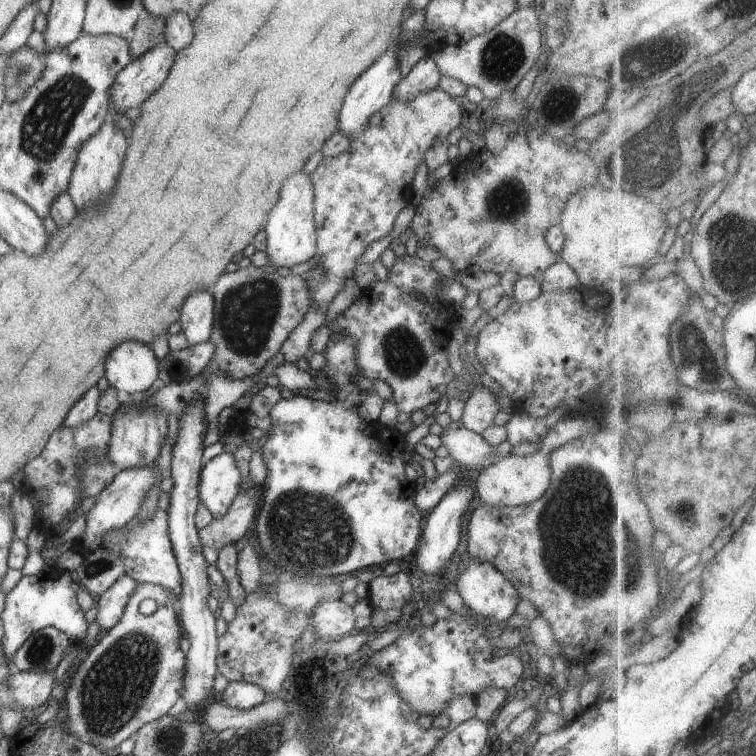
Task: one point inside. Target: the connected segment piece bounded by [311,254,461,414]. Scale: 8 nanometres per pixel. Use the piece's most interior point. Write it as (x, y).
(402, 340)

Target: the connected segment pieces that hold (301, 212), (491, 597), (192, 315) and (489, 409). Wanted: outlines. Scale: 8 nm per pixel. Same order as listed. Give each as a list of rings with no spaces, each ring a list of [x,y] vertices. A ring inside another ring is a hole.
[[[302,170],[286,179],[280,191],[279,201],[269,210],[263,229],[266,233],[267,242],[265,251],[270,265],[289,270],[291,266],[311,260],[316,254],[314,191],[309,176]]]
[[[466,556],[456,584],[466,607],[497,623],[505,622],[516,613],[522,599],[518,589],[492,563],[481,561],[478,557]]]
[[[198,289],[182,304],[179,318],[181,331],[187,336],[189,345],[209,340],[214,324],[215,298],[210,289]]]
[[[477,385],[465,401],[460,425],[481,434],[492,426],[498,412],[500,412],[498,395],[485,385]]]

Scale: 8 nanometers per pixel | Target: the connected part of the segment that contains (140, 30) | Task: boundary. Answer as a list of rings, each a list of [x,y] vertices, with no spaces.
[[[143,14],[136,21],[128,39],[130,54],[133,60],[138,60],[146,52],[158,45],[165,44],[165,26],[167,20]]]

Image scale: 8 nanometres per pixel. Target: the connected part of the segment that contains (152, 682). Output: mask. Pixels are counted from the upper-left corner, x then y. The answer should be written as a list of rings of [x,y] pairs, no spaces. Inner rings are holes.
[[[138,583],[135,591],[130,595],[130,598],[127,600],[126,608],[121,614],[120,620],[107,632],[102,633],[99,641],[96,645],[88,652],[88,656],[76,670],[74,678],[72,678],[72,686],[68,692],[66,692],[66,714],[68,718],[66,719],[64,726],[71,735],[76,735],[80,740],[84,742],[93,744],[97,746],[101,751],[116,755],[118,746],[121,742],[124,742],[126,738],[133,737],[137,730],[140,730],[142,726],[148,724],[149,722],[155,721],[160,717],[168,716],[168,711],[182,696],[184,690],[184,679],[185,679],[185,666],[186,666],[186,657],[185,653],[180,649],[180,640],[184,637],[183,628],[181,627],[180,620],[178,619],[178,606],[171,595],[169,590],[166,590],[166,587],[155,585],[152,583]],[[152,598],[154,602],[157,602],[157,610],[152,615],[144,615],[140,613],[140,602],[142,600],[148,600]]]

